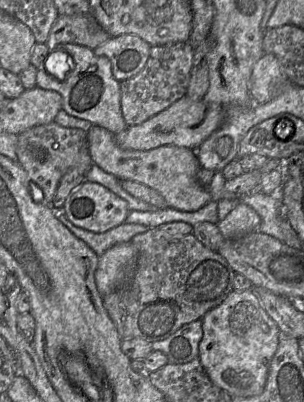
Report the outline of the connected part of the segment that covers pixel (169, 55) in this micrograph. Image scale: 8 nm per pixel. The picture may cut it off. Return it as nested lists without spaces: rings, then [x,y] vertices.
[[[189,43],[152,46],[150,58],[136,76],[120,82],[121,110],[128,126],[140,125],[187,95],[195,49]]]

